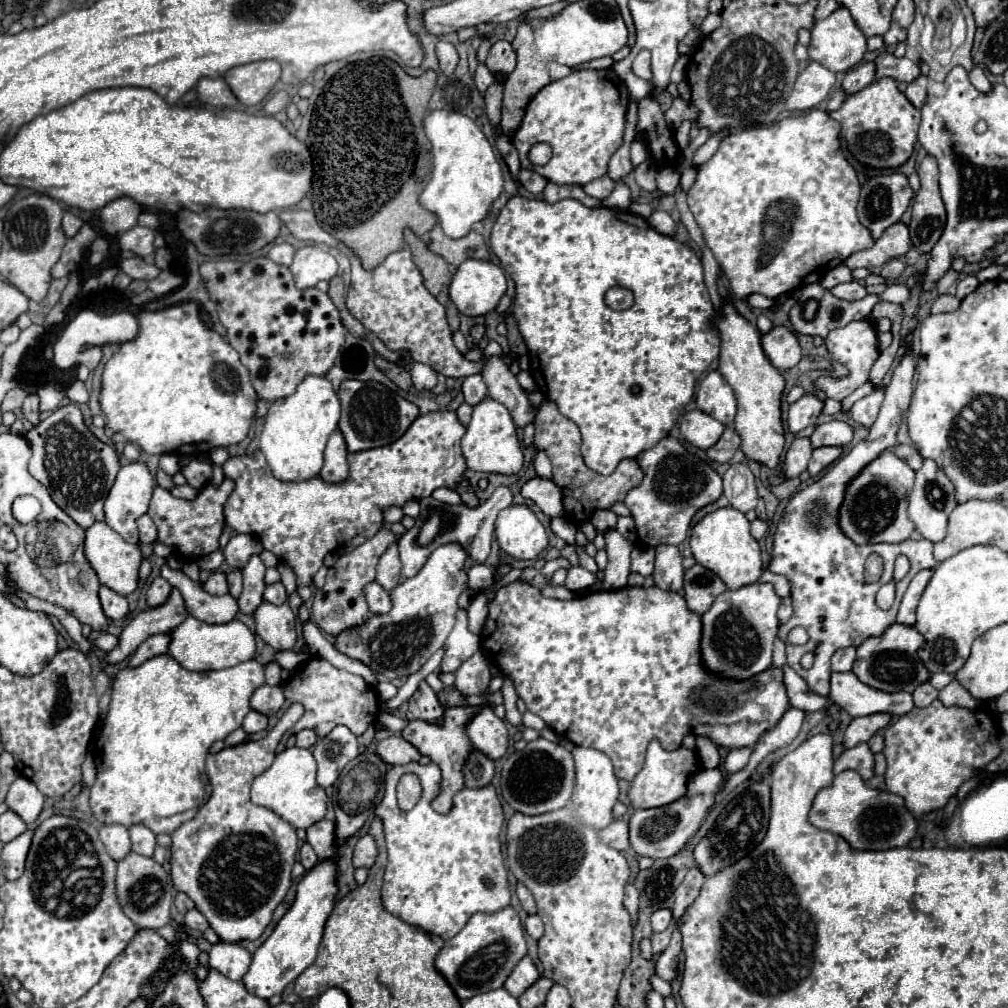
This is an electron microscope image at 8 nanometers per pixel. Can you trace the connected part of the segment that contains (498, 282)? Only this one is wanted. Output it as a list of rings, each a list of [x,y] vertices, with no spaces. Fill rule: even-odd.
[[[466,259],[458,267],[450,283],[452,303],[458,307],[460,313],[470,315],[470,317],[480,317],[494,311],[504,293],[506,293],[506,275],[502,273],[502,269],[490,261],[480,261],[480,259]]]

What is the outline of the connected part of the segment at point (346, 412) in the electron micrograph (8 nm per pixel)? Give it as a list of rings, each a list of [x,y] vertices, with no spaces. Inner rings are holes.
[[[346,379],[340,389],[338,397],[342,403],[342,417],[340,417],[340,431],[346,439],[348,453],[384,447],[392,441],[396,441],[404,431],[410,427],[410,423],[418,417],[418,407],[398,393],[390,391],[386,385],[378,381],[360,383],[358,379]]]

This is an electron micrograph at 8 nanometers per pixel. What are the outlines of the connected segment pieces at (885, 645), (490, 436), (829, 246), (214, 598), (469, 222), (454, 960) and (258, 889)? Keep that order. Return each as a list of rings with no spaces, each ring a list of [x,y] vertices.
[[[892,623],[882,635],[868,637],[858,647],[856,661],[854,661],[854,675],[866,683],[868,687],[874,687],[884,693],[914,693],[914,689],[930,679],[930,671],[924,667],[922,659],[918,657],[918,649],[924,643],[924,637],[916,631],[914,625],[902,625]]]
[[[484,399],[478,405],[474,405],[472,419],[466,427],[466,435],[462,437],[462,453],[464,453],[468,469],[472,471],[514,475],[522,469],[524,455],[522,455],[522,445],[518,439],[518,429],[510,411],[502,403],[494,399]]]
[[[810,109],[810,111],[800,113],[800,115],[784,117],[784,119],[776,121],[776,123],[772,123],[772,125],[760,125],[760,127],[750,127],[750,129],[730,133],[720,143],[720,149],[716,151],[716,155],[708,163],[698,167],[696,183],[688,191],[688,207],[690,207],[698,227],[704,233],[706,245],[710,247],[710,251],[714,253],[716,261],[720,263],[724,275],[728,277],[732,293],[734,293],[736,299],[746,299],[750,293],[762,293],[762,295],[774,299],[774,297],[784,295],[788,291],[800,289],[804,285],[818,283],[818,281],[824,279],[824,275],[830,269],[844,263],[852,253],[870,249],[874,245],[872,233],[860,223],[858,213],[856,213],[856,205],[858,205],[858,197],[860,197],[860,181],[858,181],[858,175],[856,175],[854,167],[844,157],[844,151],[842,151],[842,145],[840,145],[840,129],[842,129],[842,125],[836,119],[832,119],[826,111]]]
[[[168,565],[162,567],[162,577],[176,589],[180,589],[180,593],[184,595],[188,613],[194,615],[196,619],[204,621],[204,623],[230,623],[236,619],[238,615],[238,601],[226,593],[226,595],[210,595],[206,593],[200,583],[190,581],[182,571],[174,571]]]
[[[436,109],[424,117],[424,131],[432,145],[432,177],[420,195],[420,205],[438,217],[444,233],[452,239],[464,237],[476,221],[482,221],[492,201],[502,193],[502,171],[494,149],[480,127],[458,111]]]
[[[504,907],[496,913],[476,913],[464,925],[464,929],[448,939],[436,957],[436,969],[446,977],[456,995],[464,1001],[484,991],[492,991],[504,985],[512,969],[528,953],[524,927],[514,907]]]
[[[292,703],[282,715],[282,723],[270,729],[264,739],[210,753],[206,773],[212,783],[212,795],[194,819],[172,833],[172,883],[194,901],[222,941],[258,939],[292,885],[290,871],[298,851],[296,831],[274,811],[250,801],[250,783],[272,765],[280,737],[302,713],[304,707]]]

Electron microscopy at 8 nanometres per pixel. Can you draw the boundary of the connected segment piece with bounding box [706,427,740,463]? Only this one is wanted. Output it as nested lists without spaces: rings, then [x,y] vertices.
[[[726,427],[722,437],[718,439],[718,443],[714,447],[710,447],[706,453],[708,453],[708,457],[712,461],[726,463],[726,461],[730,461],[734,457],[738,447],[740,447],[740,435],[732,427]]]

